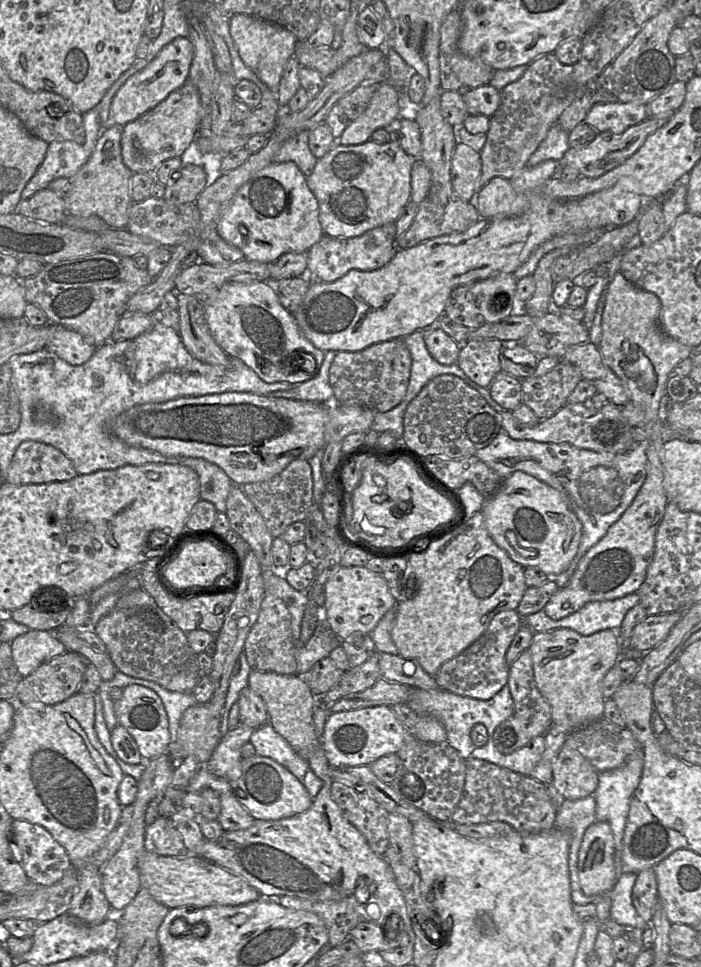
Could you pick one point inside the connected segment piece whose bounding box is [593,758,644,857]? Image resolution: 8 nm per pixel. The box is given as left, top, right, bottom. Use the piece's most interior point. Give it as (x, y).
(615, 787)

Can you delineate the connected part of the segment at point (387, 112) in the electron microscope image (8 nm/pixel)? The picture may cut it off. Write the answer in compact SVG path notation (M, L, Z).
M391 82L384 83L375 91L365 111L350 121L337 143L345 146L363 144L371 140L372 133L377 129L392 129L400 117L400 90Z

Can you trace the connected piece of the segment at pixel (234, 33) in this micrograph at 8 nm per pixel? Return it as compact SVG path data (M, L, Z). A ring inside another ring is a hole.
M236 14L229 20L230 35L241 59L257 77L277 93L285 63L294 56L298 39L287 29L274 22L244 14Z

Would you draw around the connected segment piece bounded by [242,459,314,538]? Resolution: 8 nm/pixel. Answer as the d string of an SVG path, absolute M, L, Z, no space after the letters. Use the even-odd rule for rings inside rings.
M305 459L293 460L279 474L268 480L246 483L242 486L244 494L263 517L273 538L281 537L290 524L304 521L314 504L312 488L312 470L309 462Z

